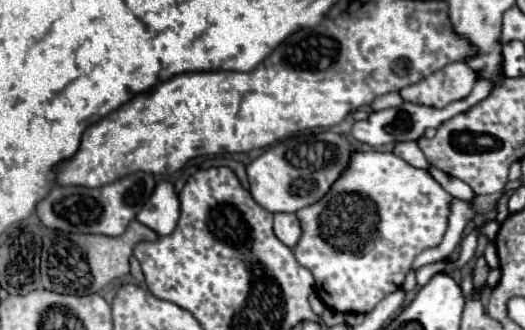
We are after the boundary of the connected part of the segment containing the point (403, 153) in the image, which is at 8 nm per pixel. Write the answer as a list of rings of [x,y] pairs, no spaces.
[[[408,141],[408,143],[398,143],[394,147],[394,153],[400,155],[406,163],[414,165],[414,167],[422,167],[422,169],[430,169],[430,163],[426,161],[424,153],[420,151],[420,147],[414,143],[414,141]]]

